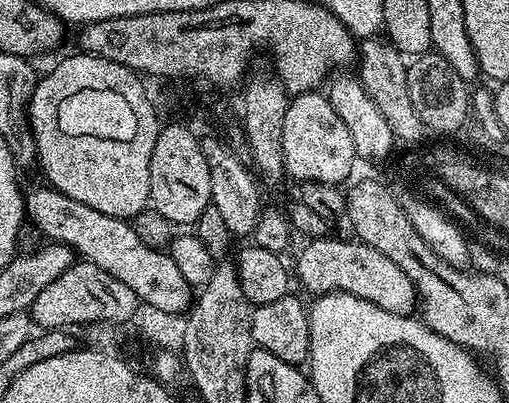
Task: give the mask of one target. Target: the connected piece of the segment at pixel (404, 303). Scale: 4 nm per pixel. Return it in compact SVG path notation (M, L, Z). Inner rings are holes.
M328 235L310 239L306 243L309 245L297 256L296 283L298 280L307 291L313 292L312 294L324 294L332 290L350 292L400 316L409 316L412 308L414 311L418 307L417 291L411 278L407 278L407 274L403 274L403 270L399 270L399 266L395 266L395 262L391 262L387 254L379 254L379 250L375 250L371 245L360 243L353 238L333 239L332 235Z

